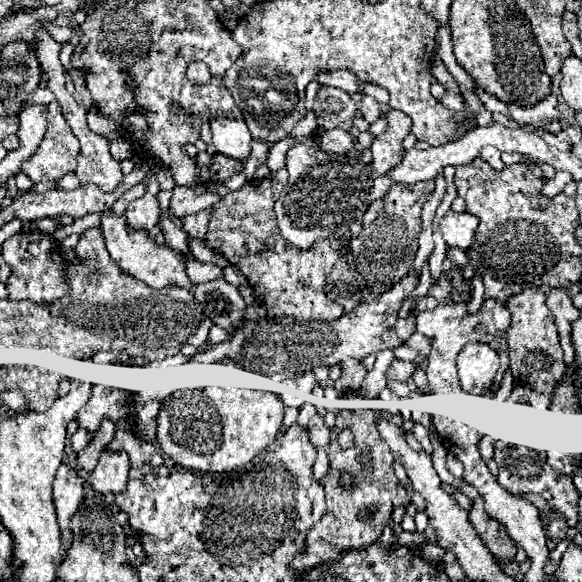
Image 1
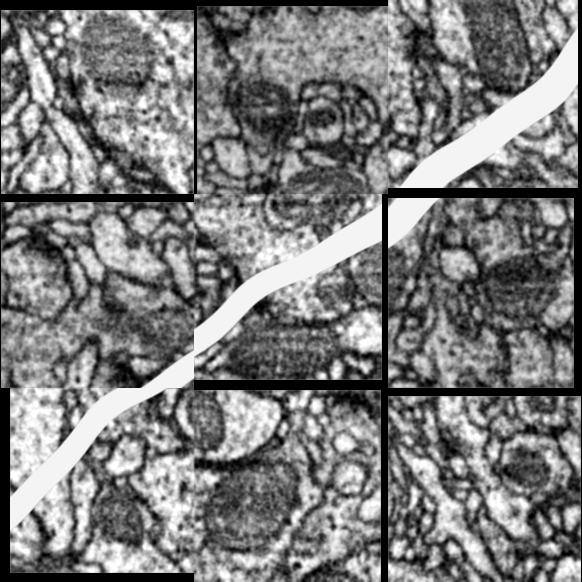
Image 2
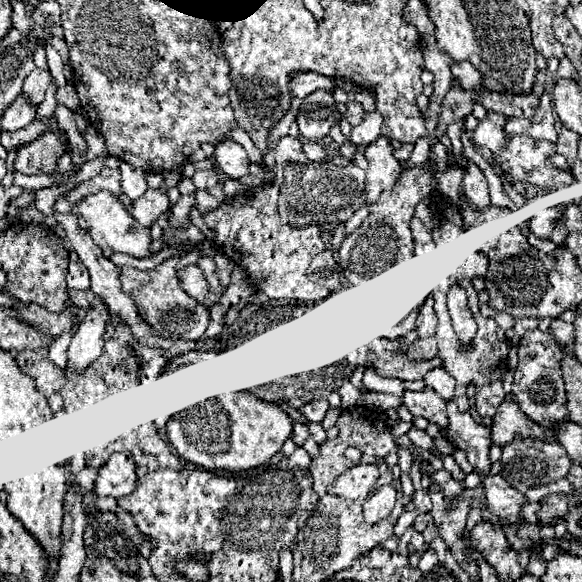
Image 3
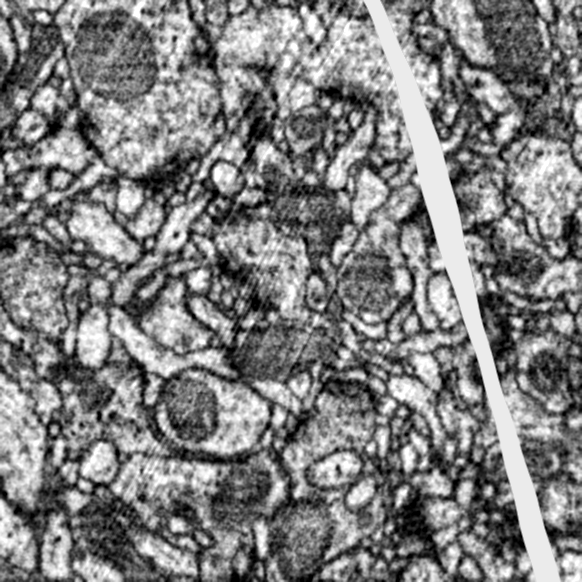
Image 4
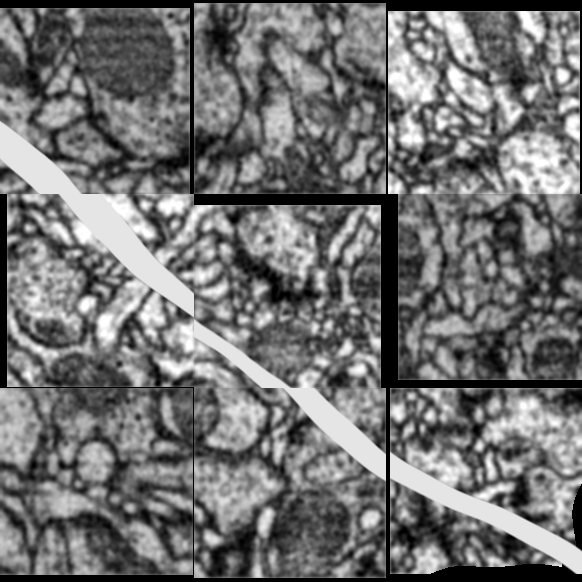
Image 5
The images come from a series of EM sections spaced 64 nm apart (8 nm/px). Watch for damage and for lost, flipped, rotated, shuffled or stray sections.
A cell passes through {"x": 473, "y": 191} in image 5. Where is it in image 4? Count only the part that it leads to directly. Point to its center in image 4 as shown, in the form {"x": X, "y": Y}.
{"x": 473, "y": 200}

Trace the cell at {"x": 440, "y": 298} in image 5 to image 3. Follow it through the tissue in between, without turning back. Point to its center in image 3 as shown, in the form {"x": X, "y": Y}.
{"x": 427, "y": 348}

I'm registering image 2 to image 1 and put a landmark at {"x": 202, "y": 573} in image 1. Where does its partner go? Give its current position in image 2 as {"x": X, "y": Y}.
{"x": 202, "y": 559}

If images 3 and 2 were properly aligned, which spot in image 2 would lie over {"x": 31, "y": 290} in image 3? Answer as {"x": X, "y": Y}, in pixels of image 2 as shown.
{"x": 34, "y": 305}

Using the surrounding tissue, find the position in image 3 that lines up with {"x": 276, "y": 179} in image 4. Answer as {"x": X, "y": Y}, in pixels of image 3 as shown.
{"x": 286, "y": 164}

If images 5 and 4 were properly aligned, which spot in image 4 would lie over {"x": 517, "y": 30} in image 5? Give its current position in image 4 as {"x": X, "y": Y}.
{"x": 531, "y": 17}

